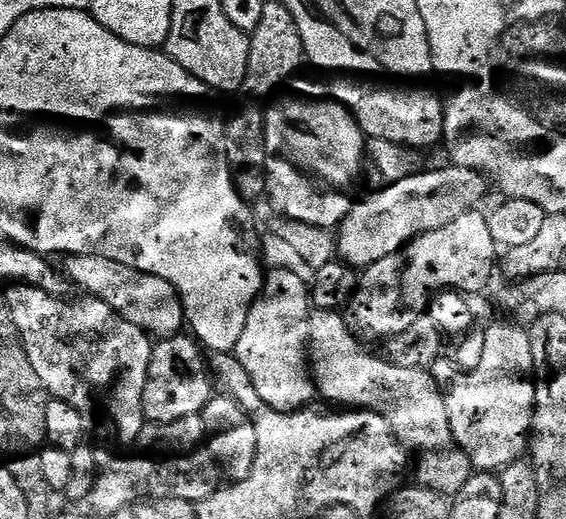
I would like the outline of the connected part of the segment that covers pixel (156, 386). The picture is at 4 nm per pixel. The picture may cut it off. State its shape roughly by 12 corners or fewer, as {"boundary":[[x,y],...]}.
{"boundary":[[192,335],[154,343],[146,421],[200,416],[214,395]]}

